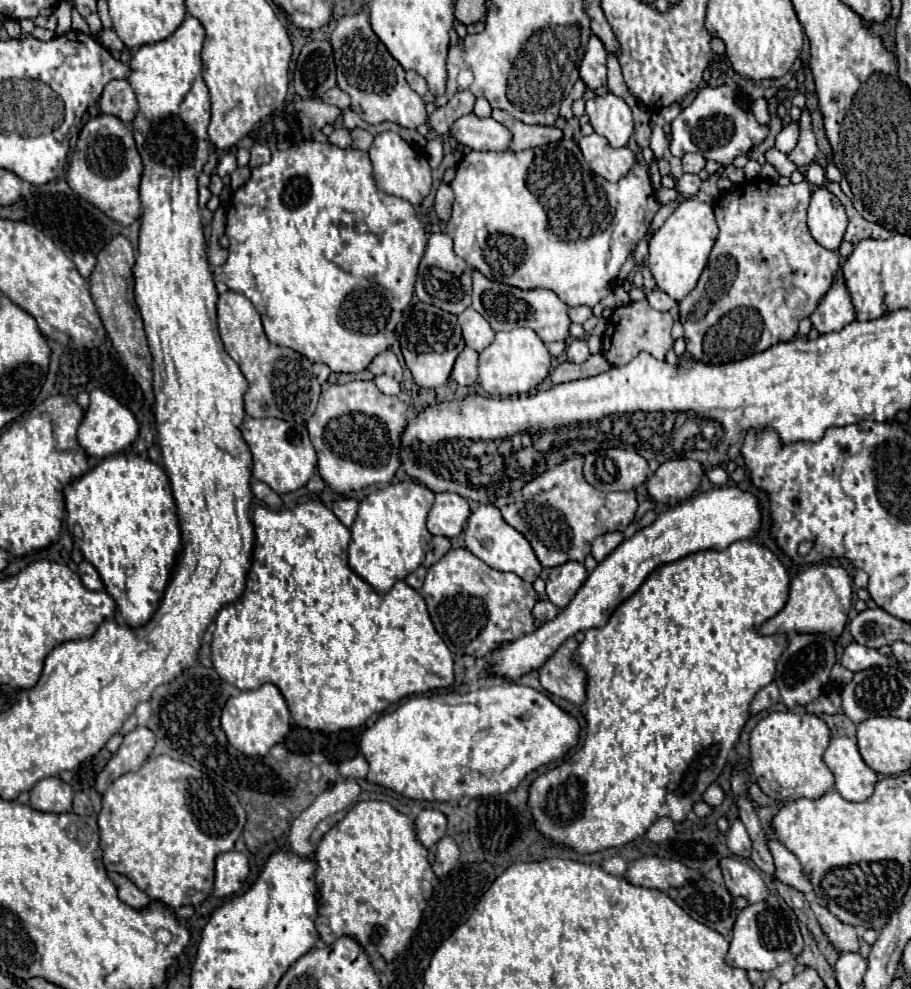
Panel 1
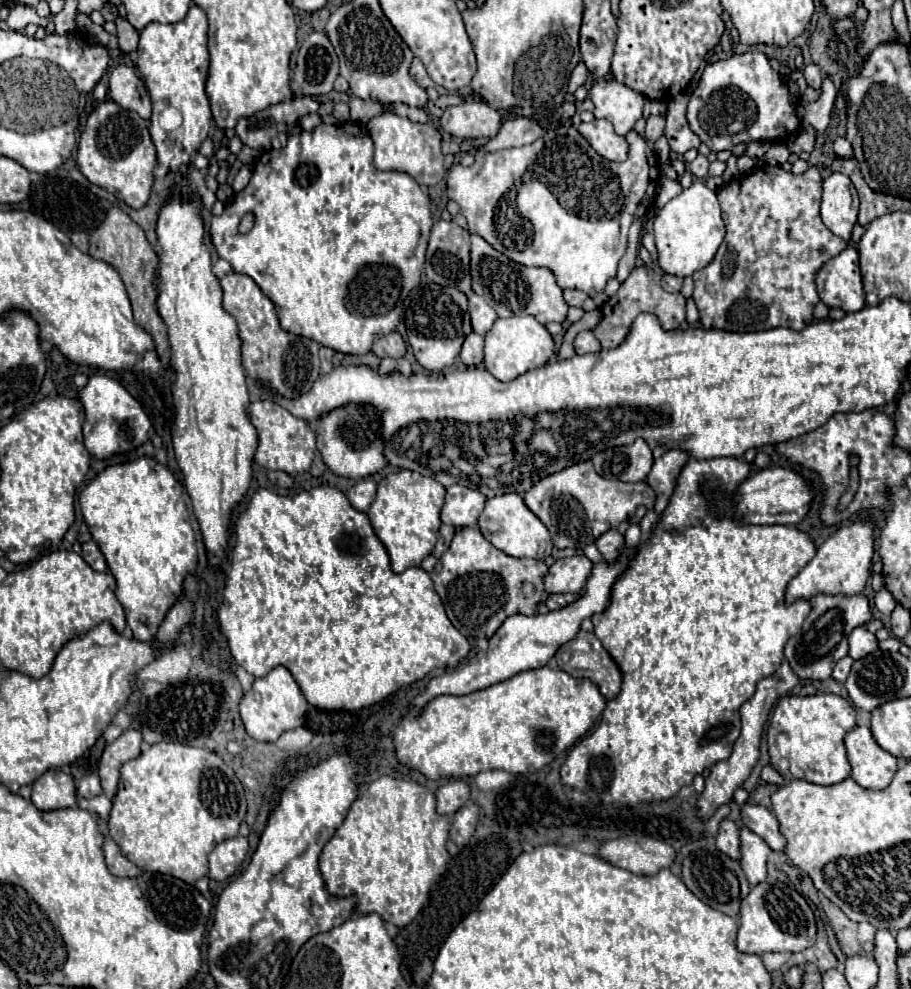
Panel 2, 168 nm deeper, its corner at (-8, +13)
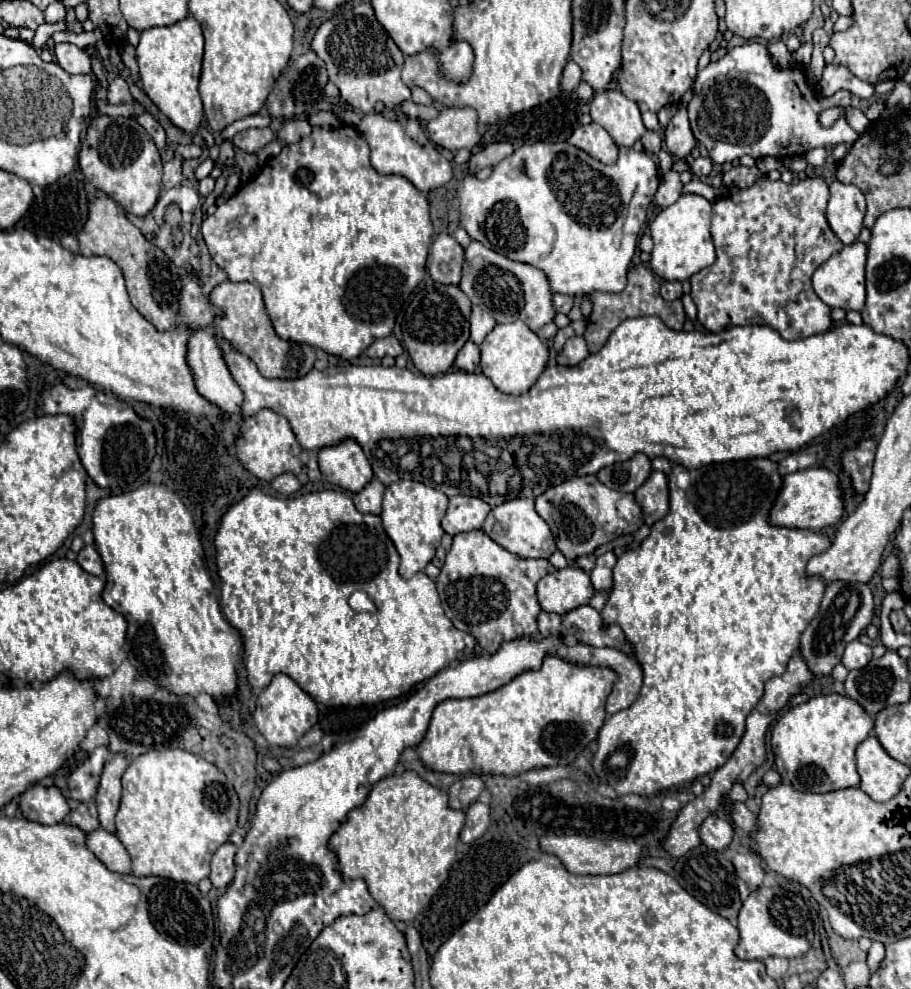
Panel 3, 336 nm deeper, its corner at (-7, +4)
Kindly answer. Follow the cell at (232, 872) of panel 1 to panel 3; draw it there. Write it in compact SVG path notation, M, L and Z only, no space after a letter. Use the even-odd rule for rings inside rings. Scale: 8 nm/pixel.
M224 843L218 847L218 851L212 857L212 873L210 873L210 881L216 889L226 889L230 885L230 881L234 879L234 855L236 855L238 847L232 843Z

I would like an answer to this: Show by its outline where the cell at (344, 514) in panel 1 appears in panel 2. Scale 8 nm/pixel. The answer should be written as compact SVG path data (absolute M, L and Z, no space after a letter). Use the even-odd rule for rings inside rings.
M363 480L363 482L357 482L349 492L347 492L347 498L349 502L353 504L355 510L361 510L361 512L367 512L373 498L377 494L377 484L373 480Z

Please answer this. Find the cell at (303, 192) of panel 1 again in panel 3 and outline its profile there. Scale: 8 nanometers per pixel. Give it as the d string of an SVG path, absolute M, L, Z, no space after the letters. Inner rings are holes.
M342 125L340 129L322 129L314 127L308 137L302 137L298 143L286 145L278 157L272 157L264 169L258 173L256 179L252 179L248 185L244 185L234 197L230 197L226 203L222 203L212 215L208 215L202 221L202 235L208 245L208 251L214 259L214 263L228 273L228 279L248 281L256 285L262 295L268 309L268 315L274 323L276 333L286 341L296 343L308 343L312 347L318 347L330 355L338 355L342 359L354 359L362 351L368 349L376 339L388 337L394 329L396 313L392 309L392 299L402 299L400 295L410 295L412 289L424 279L426 273L426 255L432 243L432 221L428 211L428 199L426 193L416 191L416 187L400 177L400 175L380 175L370 165L370 149L364 137L350 125Z

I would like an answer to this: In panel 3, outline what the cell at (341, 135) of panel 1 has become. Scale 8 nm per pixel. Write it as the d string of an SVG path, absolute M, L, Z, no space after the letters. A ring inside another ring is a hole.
M290 119L290 121L284 121L284 125L278 129L278 139L284 145L290 145L302 137L308 137L310 133L312 133L312 125L308 119Z

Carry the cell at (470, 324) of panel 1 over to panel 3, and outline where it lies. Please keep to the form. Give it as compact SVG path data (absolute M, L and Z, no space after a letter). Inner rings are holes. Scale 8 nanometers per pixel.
M472 307L472 315L470 315L470 339L480 345L484 341L484 337L494 329L496 321L492 319L492 315L488 311L484 311L482 307Z

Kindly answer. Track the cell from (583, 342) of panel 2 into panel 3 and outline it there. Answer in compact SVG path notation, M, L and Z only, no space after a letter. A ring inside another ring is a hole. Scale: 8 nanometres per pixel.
M572 337L566 345L564 351L558 355L558 363L560 365L576 365L580 361L584 361L590 355L588 345L582 337Z

